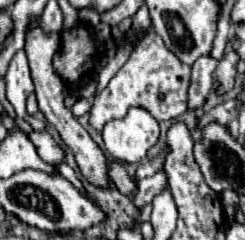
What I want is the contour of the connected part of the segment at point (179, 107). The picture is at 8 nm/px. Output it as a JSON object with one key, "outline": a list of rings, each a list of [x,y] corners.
{"outline":[[[152,30],[140,40],[136,50],[130,54],[128,62],[118,70],[118,74],[108,82],[108,86],[94,96],[90,108],[90,126],[102,130],[106,122],[124,118],[132,106],[148,110],[156,120],[174,120],[188,108],[188,86],[190,86],[190,66],[178,62],[158,34]]]}

